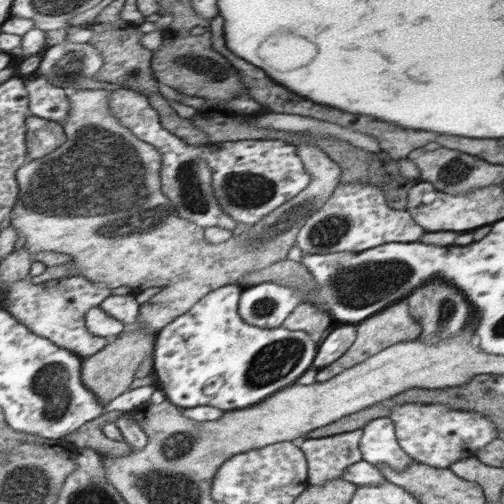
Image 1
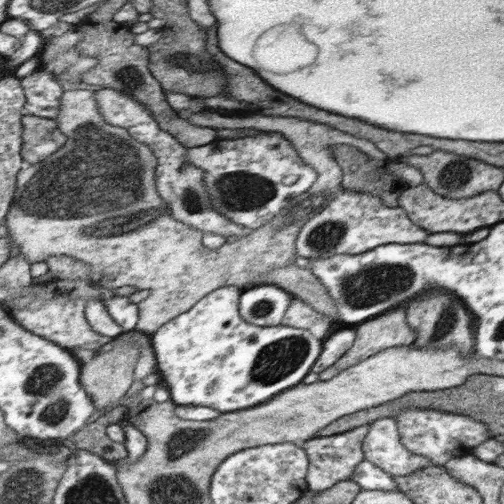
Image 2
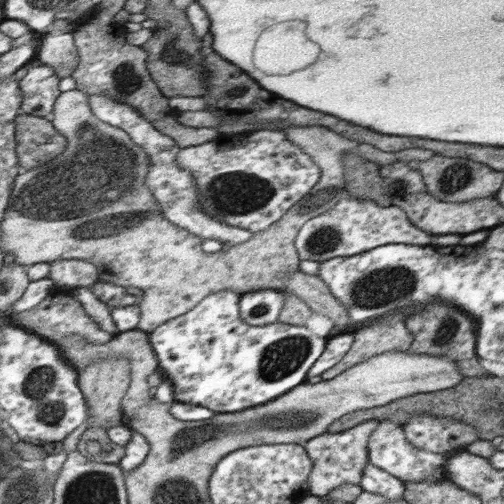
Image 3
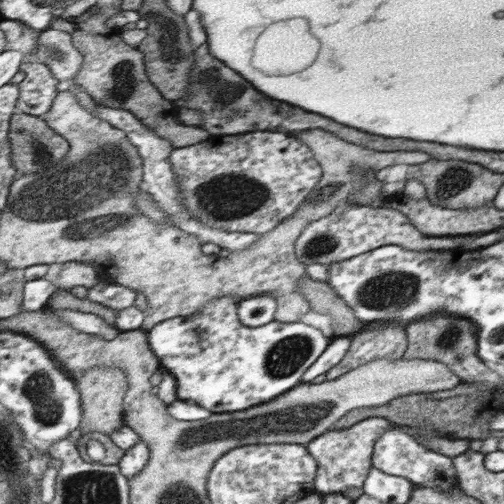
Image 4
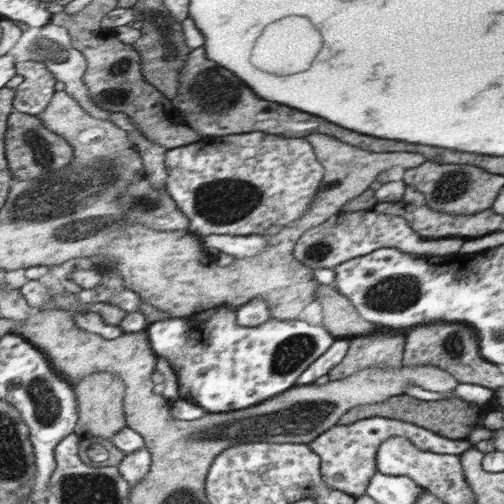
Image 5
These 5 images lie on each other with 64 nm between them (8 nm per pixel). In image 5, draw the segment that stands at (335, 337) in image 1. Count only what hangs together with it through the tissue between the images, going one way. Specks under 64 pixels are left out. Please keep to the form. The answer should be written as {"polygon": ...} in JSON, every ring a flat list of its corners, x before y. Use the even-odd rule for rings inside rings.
{"polygon":[[335,338,335,342,313,364,309,364,307,370,299,374,295,384,305,386,323,374,329,374,337,364,343,362,343,358,347,356,347,350,349,350,349,338]]}

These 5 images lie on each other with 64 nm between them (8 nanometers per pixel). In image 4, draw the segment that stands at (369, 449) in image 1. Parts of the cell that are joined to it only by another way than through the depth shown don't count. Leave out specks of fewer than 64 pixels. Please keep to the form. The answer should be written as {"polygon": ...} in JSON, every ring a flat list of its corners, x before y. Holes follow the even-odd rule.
{"polygon":[[387,428,379,434,379,438,373,444,373,456,371,456,371,466,381,470,383,474,403,478,411,484,421,484,427,488,439,488,439,490,453,490,461,492,455,480,455,468,453,468,453,458,443,456,439,452,427,450,423,444,415,442,407,432,399,428]]}

